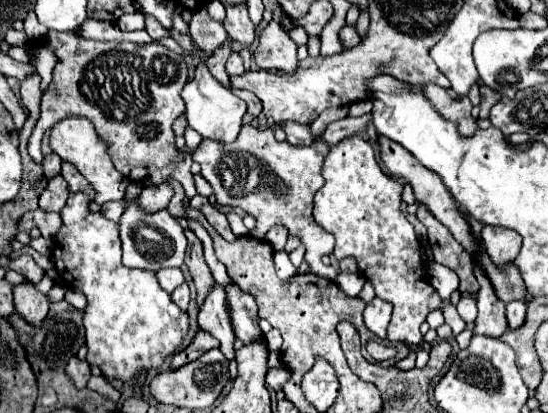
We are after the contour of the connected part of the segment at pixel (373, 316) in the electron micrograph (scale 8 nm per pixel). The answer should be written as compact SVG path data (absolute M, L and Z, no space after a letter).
M373 298L367 308L365 308L365 324L367 328L377 336L377 338L387 338L387 326L389 326L389 320L391 320L391 304L389 302L383 302L381 298Z

